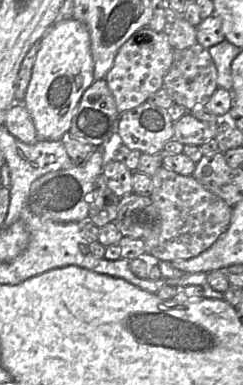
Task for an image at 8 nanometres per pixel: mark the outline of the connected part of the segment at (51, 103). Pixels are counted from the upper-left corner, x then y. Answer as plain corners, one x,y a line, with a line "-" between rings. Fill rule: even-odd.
71,18
59,24
54,24
50,28
50,30
45,34
45,36
41,39
41,46
37,53
36,60
33,66
31,80
28,85
25,98
23,102
21,103
23,106
26,107
26,109
30,112
32,116
37,134
40,138
39,140
61,141
63,135
69,132
73,115
81,100
83,93
92,85
94,80
95,80
94,79
94,60
93,60
92,50
91,50
91,39
90,39
89,30
86,27
86,25
75,18

